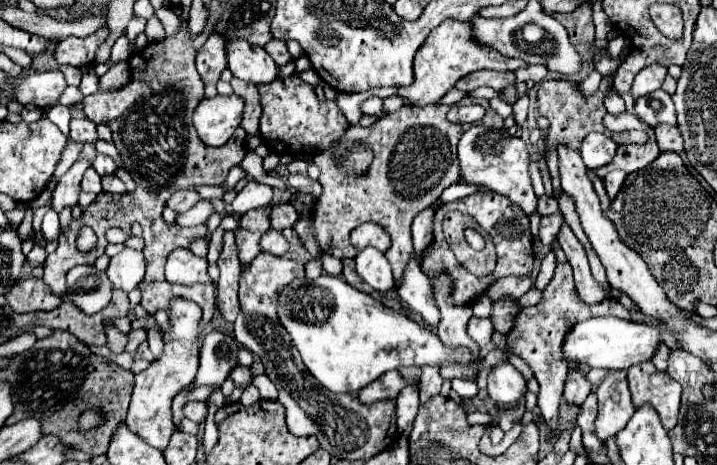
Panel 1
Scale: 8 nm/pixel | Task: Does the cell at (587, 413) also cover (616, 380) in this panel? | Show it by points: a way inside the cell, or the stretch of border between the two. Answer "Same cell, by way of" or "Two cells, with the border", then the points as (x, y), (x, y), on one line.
Two cells, with the border (594, 391), (598, 397), (598, 415), (595, 421), (595, 435), (599, 438), (599, 441), (602, 444), (605, 444)

